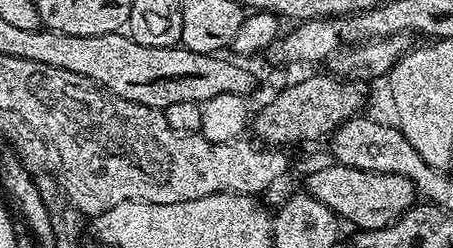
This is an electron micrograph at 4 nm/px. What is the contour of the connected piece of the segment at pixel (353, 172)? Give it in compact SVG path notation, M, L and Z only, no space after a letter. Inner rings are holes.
M331 162L331 167L322 167L306 179L305 194L316 197L328 209L332 209L339 220L355 223L363 231L382 229L415 206L416 192L413 181L394 172L374 172Z

